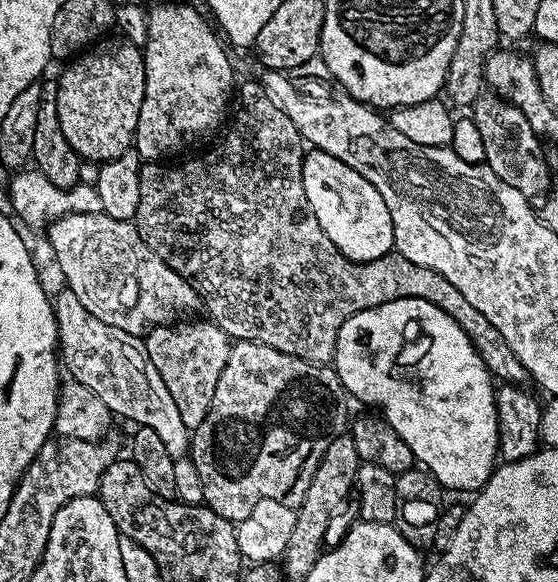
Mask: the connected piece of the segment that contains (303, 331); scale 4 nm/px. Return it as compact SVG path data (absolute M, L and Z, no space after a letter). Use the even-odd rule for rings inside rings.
M256 79L247 81L242 88L240 85L239 96L240 92L241 105L238 106L237 113L234 114L233 121L229 124L229 133L222 138L221 144L215 145L210 150L209 156L203 157L202 160L189 160L186 164L173 164L170 168L165 162L145 162L141 165L141 177L139 178L139 210L135 221L137 232L143 238L143 242L147 242L147 246L151 246L151 250L156 256L163 258L163 262L167 262L167 266L171 266L171 270L175 270L187 283L192 284L193 289L199 293L199 300L203 308L205 304L206 310L209 311L208 319L219 325L234 341L257 340L283 354L310 360L313 364L328 365L335 356L335 342L339 338L339 330L343 326L343 322L347 322L347 318L351 318L363 310L371 310L375 306L383 306L387 302L395 302L399 298L423 298L423 302L431 302L431 306L439 306L439 310L443 310L443 314L447 314L451 318L455 318L455 322L459 322L459 326L468 334L475 350L483 358L490 376L506 384L524 385L529 380L529 372L523 366L523 362L519 362L519 358L515 358L515 350L511 350L511 346L507 346L503 334L499 334L499 330L495 330L495 326L491 326L491 322L487 322L486 316L481 311L475 310L475 306L471 306L471 302L467 302L467 298L463 298L463 293L455 290L455 286L451 286L451 282L447 282L447 278L443 278L443 274L439 274L427 266L419 266L415 262L410 262L408 258L403 258L395 250L387 253L383 258L375 258L371 262L358 264L355 260L348 260L337 249L335 242L331 242L331 238L327 238L327 234L323 234L323 226L319 226L319 218L315 218L315 210L311 210L311 202L307 202L307 194L303 190L301 161L305 158L306 149L303 147L299 130L295 130L295 122L291 122L291 118L287 118L287 114L283 114L283 110L279 110L279 106L275 106L275 102L271 102L271 98L263 91Z

